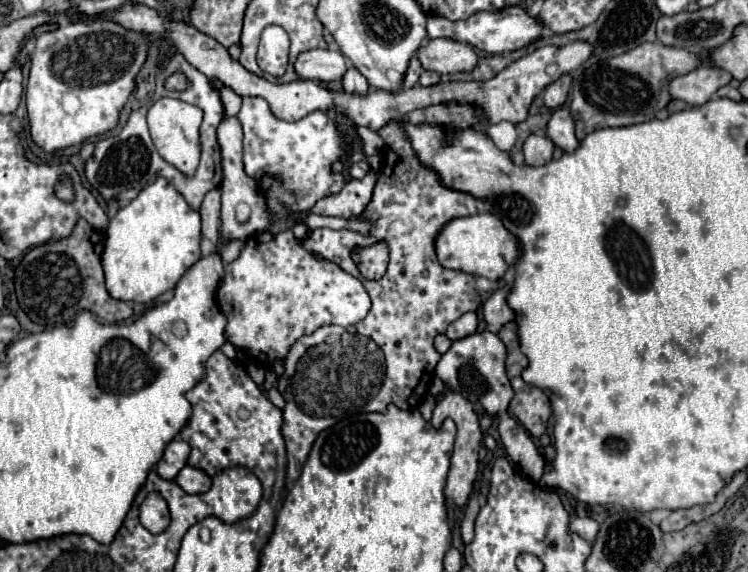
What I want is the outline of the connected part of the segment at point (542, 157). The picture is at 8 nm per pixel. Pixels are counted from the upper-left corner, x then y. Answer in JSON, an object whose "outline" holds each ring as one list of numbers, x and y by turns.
{"outline":[[531,134,523,144,525,164,527,166,543,166,551,160,553,150,555,150,555,146,549,138,545,138,543,134]]}

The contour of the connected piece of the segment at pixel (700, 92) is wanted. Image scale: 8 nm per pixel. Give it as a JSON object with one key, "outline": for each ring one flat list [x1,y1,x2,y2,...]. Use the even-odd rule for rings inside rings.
{"outline":[[699,66,689,74,673,78,669,82,669,94,673,100,683,100,689,106,701,106,715,96,717,88,729,82,731,82,729,72,713,66]]}

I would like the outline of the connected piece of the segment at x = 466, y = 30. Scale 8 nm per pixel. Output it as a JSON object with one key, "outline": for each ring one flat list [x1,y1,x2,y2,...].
{"outline":[[507,6,497,12,477,12,477,14,469,16,467,20,457,20,457,22,451,22,441,16,429,16,429,20,427,20,429,38,451,38,451,40,467,42,487,54,499,54,499,52,511,52,511,50,525,48,525,46,537,42,541,38,543,30,545,30,545,26,541,26,541,20,533,14,529,14,521,6]]}

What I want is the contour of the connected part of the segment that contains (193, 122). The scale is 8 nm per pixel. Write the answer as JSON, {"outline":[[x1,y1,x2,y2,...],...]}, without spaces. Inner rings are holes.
{"outline":[[161,98,157,100,147,114,147,122,149,122,149,132,153,138,153,144,157,148,157,152,161,154,163,160,167,160,171,166,175,166,179,172,183,172,185,176,193,176,197,166,199,166,199,158,201,158,201,138,199,138,199,126,201,126,201,108,187,104,183,100,175,100,175,98]]}

